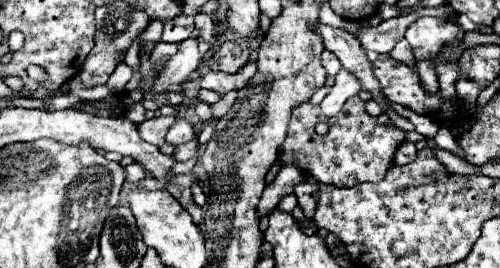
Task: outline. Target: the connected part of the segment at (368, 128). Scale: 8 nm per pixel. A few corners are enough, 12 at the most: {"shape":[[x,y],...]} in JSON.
{"shape":[[347,99],[317,135],[319,107],[293,109],[279,147],[323,185],[377,183],[405,131]]}

